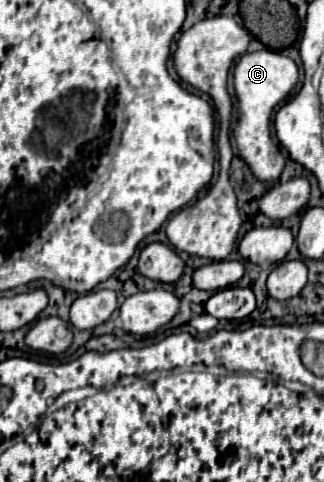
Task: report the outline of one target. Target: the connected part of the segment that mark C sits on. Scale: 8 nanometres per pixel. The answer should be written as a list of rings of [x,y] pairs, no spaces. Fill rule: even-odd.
[[[262,49],[256,53],[246,53],[234,67],[234,89],[240,105],[240,115],[234,127],[236,145],[240,157],[248,163],[254,177],[262,183],[278,181],[284,169],[286,161],[270,137],[270,115],[272,109],[296,89],[296,85],[298,85],[296,63],[278,51]]]

